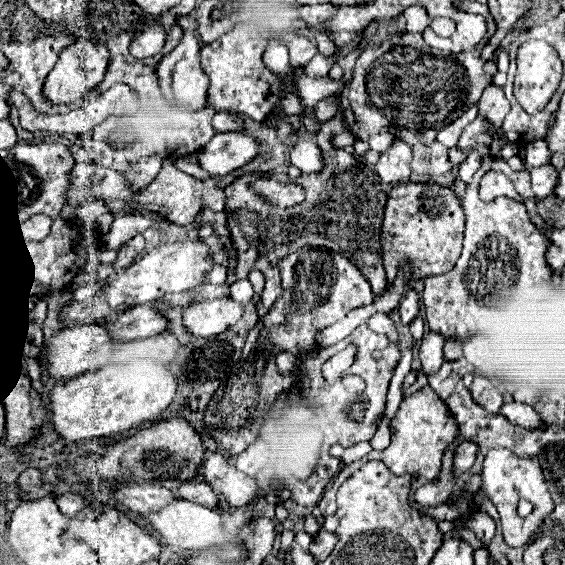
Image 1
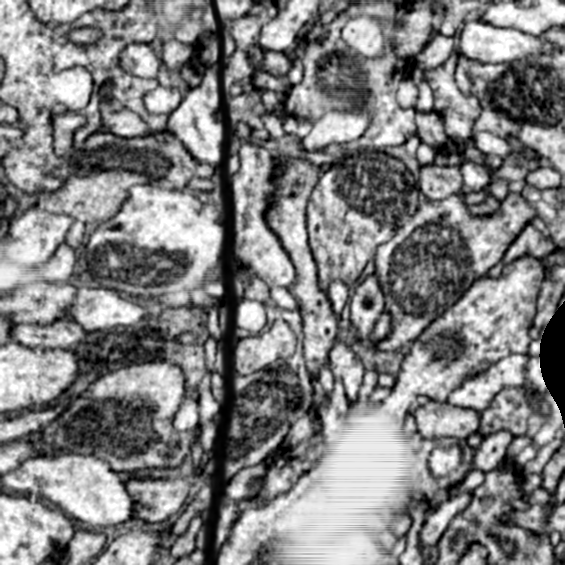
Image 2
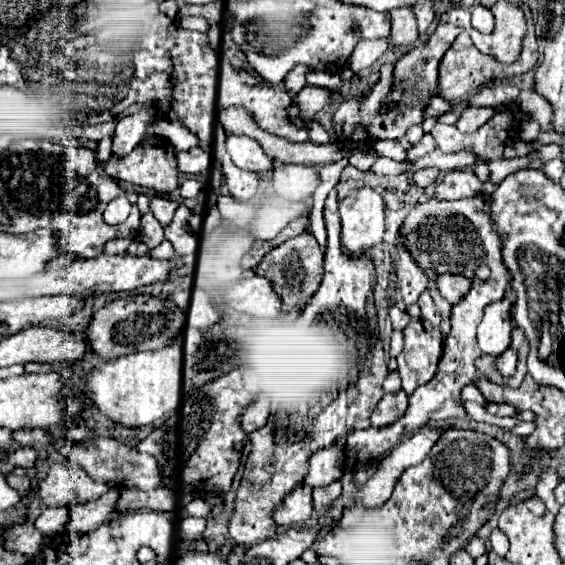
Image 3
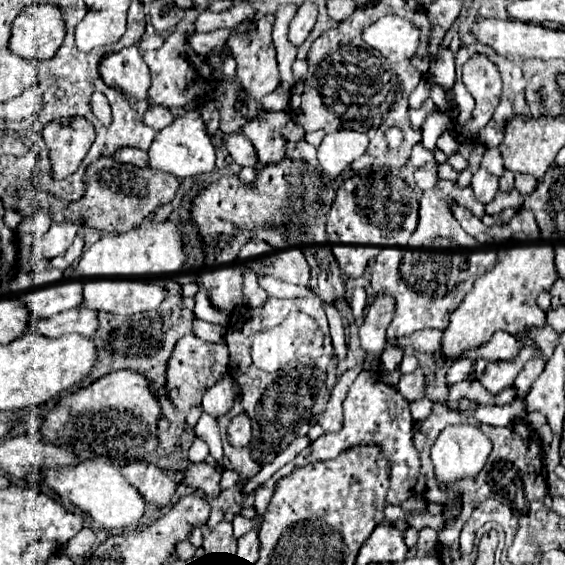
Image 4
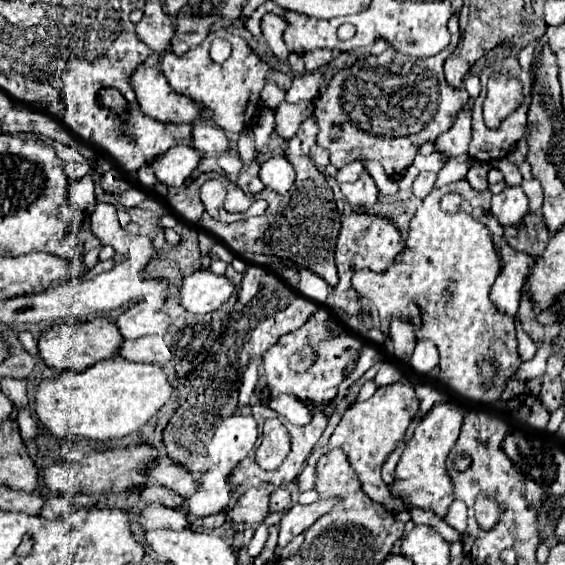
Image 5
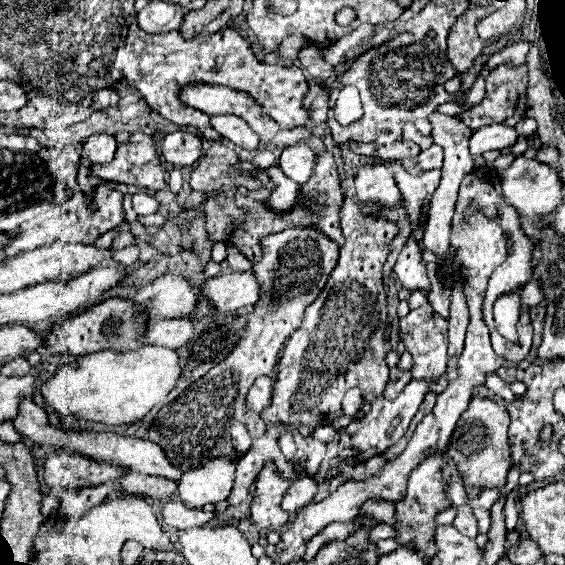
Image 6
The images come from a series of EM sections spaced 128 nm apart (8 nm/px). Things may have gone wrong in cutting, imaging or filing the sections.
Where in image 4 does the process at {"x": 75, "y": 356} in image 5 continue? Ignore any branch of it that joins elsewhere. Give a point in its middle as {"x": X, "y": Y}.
{"x": 2, "y": 321}

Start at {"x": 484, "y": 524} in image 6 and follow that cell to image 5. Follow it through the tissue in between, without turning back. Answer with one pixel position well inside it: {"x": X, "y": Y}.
{"x": 456, "y": 515}

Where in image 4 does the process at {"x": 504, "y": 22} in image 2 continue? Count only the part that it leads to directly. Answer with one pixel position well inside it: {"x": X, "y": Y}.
{"x": 560, "y": 4}

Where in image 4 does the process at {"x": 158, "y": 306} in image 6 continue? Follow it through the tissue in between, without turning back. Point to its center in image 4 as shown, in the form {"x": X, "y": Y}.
{"x": 64, "y": 293}

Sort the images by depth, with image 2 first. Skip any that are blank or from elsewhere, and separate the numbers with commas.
2, 4, 1, 5, 6, 3

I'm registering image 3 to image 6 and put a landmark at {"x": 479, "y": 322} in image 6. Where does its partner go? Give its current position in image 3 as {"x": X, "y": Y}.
{"x": 468, "y": 344}

